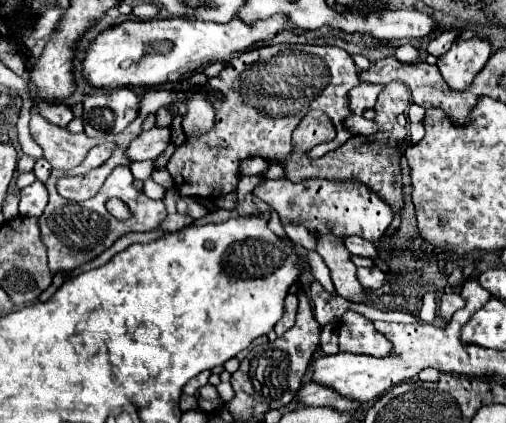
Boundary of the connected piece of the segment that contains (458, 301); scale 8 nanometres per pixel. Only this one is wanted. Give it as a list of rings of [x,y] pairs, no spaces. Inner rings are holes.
[[[447,293],[443,295],[441,299],[441,309],[439,309],[439,315],[445,319],[445,317],[451,317],[457,309],[461,309],[465,305],[465,299],[461,295],[455,295],[455,293]]]

